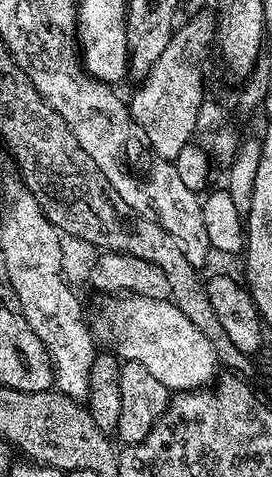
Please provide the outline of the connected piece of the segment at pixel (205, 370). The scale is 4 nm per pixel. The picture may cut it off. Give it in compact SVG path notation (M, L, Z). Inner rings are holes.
M119 296L117 299L106 299L102 305L102 321L110 332L110 341L113 352L122 361L135 361L140 363L164 387L171 391L189 391L191 389L205 389L219 376L220 362L212 343L204 339L203 333L189 321L184 311L176 307L173 301L156 301L147 297Z

